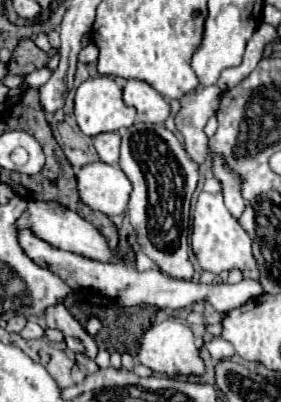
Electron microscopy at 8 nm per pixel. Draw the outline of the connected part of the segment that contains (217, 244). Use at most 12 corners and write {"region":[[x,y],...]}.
{"region":[[199,194],[191,248],[213,274],[257,268],[221,194]]}

